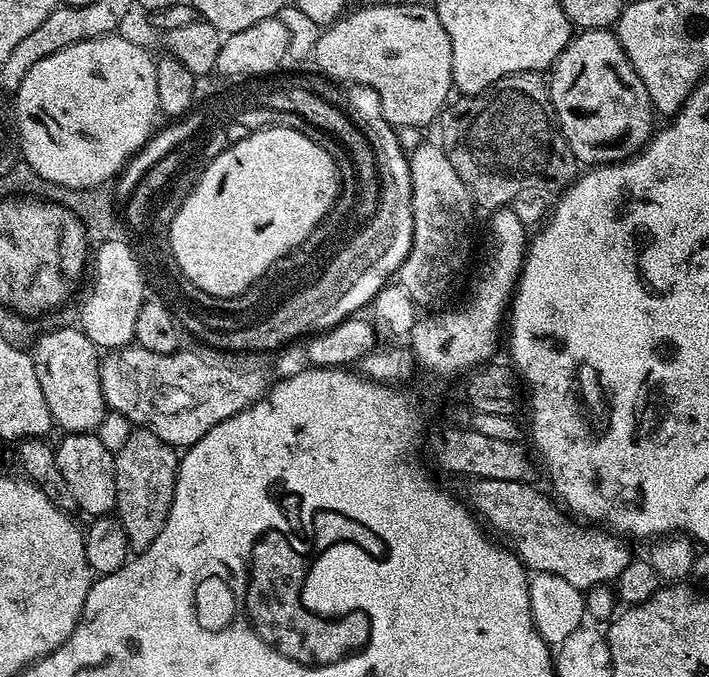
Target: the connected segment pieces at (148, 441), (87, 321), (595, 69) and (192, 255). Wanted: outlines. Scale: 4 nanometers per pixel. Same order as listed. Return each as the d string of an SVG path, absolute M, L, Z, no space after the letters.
M137 427L114 452L114 482L116 506L114 515L122 530L126 530L128 547L133 553L144 552L162 534L170 506L174 502L176 471L180 469L180 456L172 445L162 442L149 428Z
M120 239L105 240L96 248L97 252L95 249L96 277L80 308L79 327L100 350L127 348L135 341L134 322L138 322L138 310L142 310L143 306L139 303L140 279L132 262L136 256L134 248Z
M580 30L558 54L547 77L552 114L565 142L584 166L618 164L635 156L654 135L654 109L638 70L626 58L615 31Z
M260 126L236 144L229 145L199 173L191 192L167 226L171 254L199 290L216 297L243 296L256 277L266 277L276 266L276 252L319 226L337 200L336 163L318 142L296 128Z

